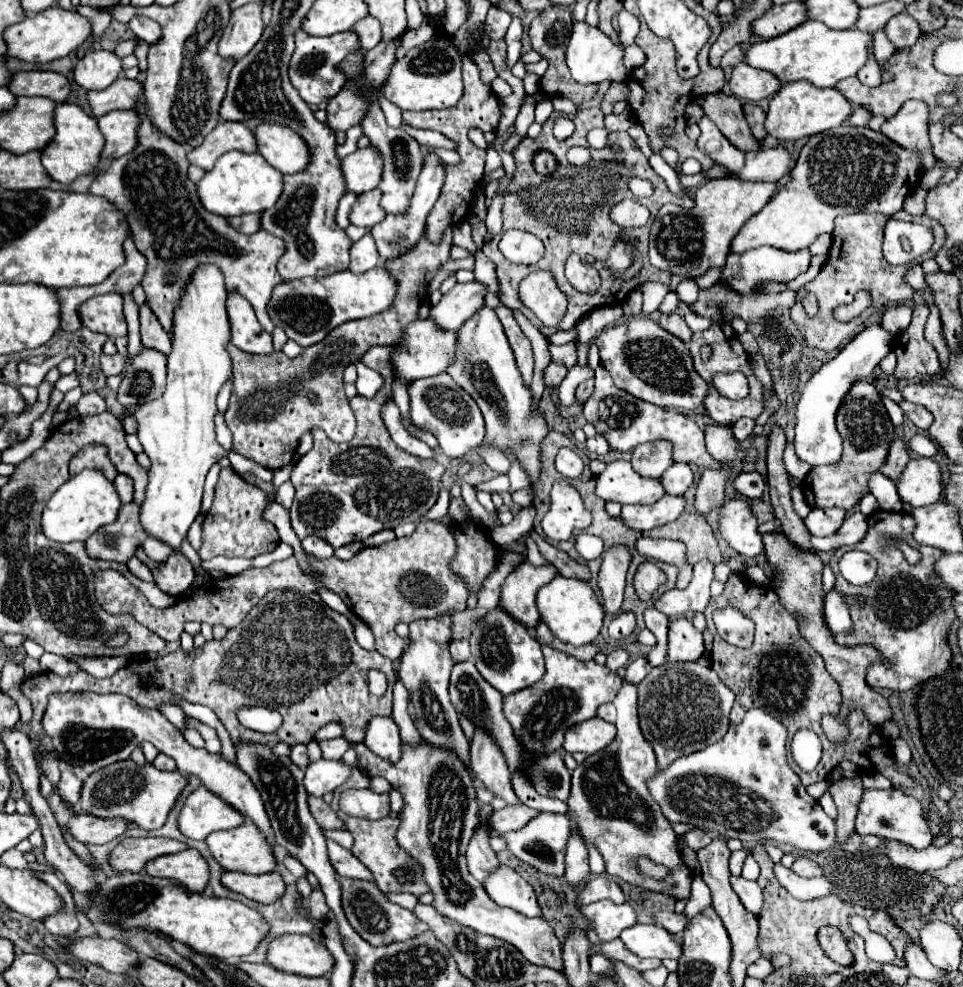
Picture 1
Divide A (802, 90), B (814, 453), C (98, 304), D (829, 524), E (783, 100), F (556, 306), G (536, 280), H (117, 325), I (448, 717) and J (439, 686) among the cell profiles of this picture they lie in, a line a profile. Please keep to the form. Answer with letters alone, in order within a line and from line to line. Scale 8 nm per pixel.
A E
B
C H
D
F G
I J

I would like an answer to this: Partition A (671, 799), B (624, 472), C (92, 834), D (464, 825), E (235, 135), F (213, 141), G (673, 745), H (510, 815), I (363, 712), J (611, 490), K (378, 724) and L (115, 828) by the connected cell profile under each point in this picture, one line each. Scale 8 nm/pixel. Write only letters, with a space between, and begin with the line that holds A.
A
B J
C L
D
E F
G
H
I
K

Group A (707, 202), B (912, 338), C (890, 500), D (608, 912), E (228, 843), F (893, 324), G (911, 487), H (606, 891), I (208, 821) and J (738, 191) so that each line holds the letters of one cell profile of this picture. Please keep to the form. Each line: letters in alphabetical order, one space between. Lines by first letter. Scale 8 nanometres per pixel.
A J
B
C
D
E
F
G
H
I

